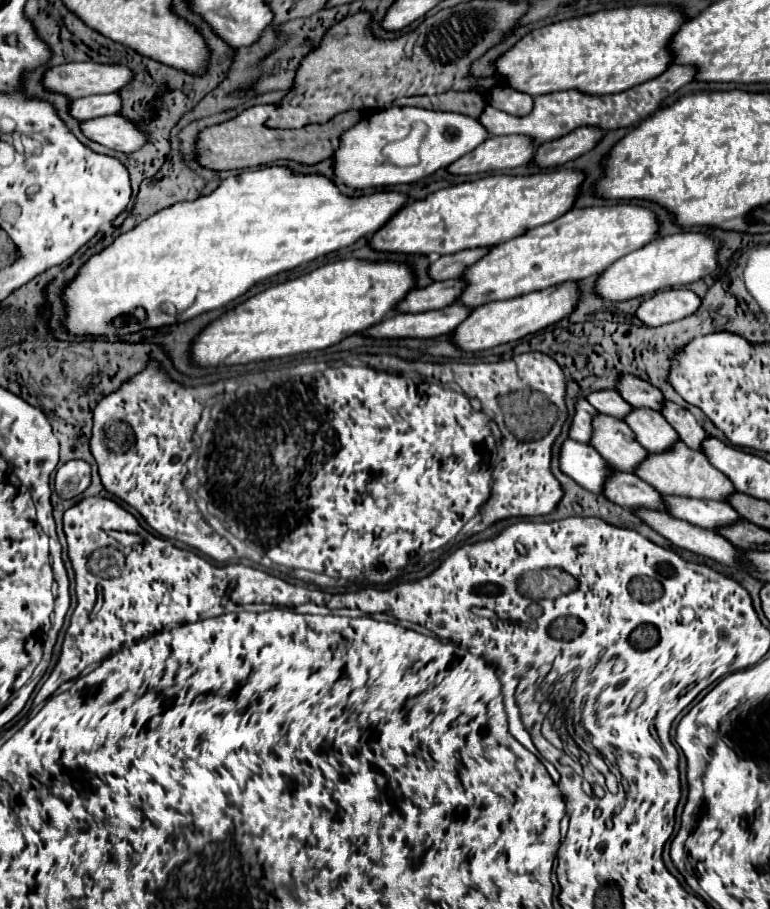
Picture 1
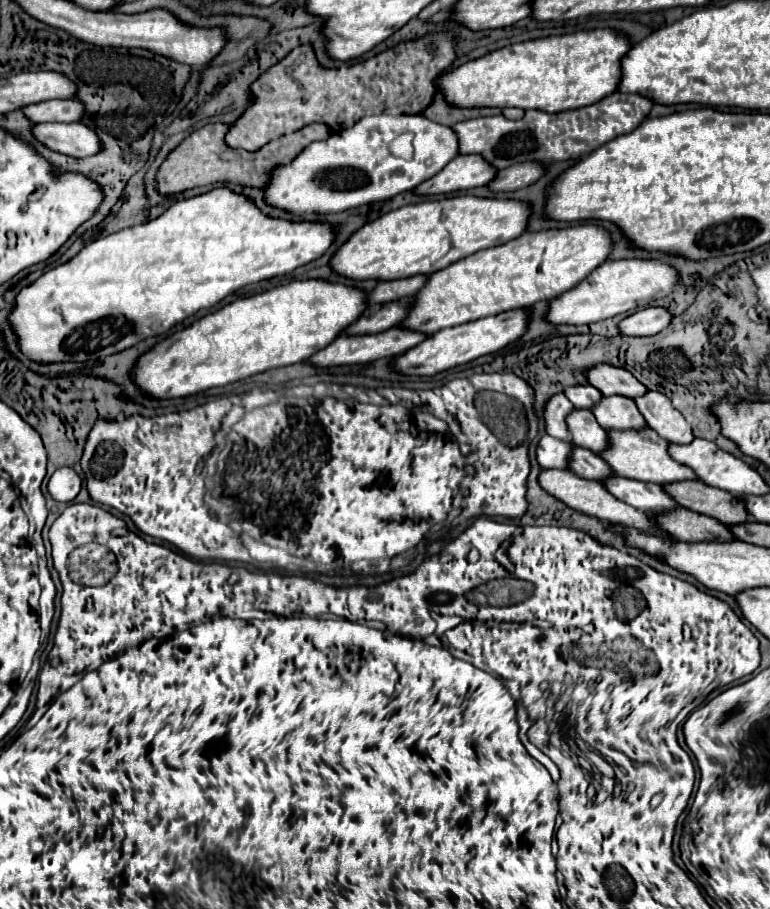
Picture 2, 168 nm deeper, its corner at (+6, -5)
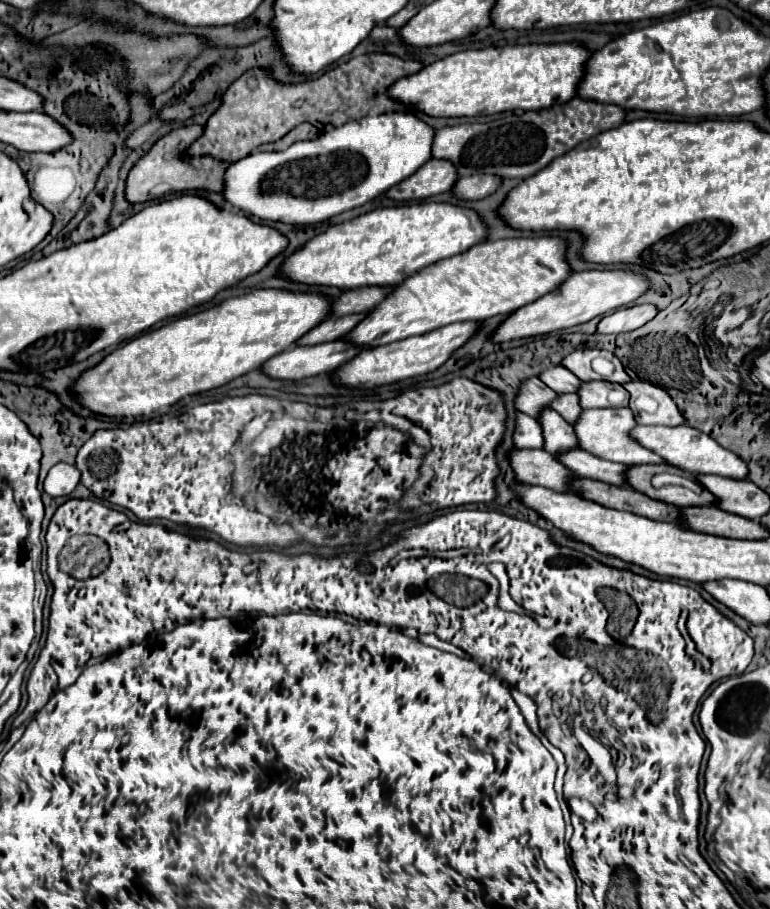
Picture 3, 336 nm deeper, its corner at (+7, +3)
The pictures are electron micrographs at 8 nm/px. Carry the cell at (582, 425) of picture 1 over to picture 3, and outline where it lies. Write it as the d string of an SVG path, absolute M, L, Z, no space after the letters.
M527 378L521 382L517 396L515 396L515 408L519 412L531 414L533 418L539 416L539 410L543 406L547 406L551 402L551 398L555 398L557 394L547 388L539 378Z

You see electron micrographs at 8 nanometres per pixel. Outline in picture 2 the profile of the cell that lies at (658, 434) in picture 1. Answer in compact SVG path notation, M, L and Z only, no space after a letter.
M624 396L602 398L592 408L592 412L598 424L606 430L642 430L644 426L648 426L634 400Z

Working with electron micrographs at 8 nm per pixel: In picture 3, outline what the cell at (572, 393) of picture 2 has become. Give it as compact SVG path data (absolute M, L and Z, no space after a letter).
M551 366L547 370L543 370L539 374L539 380L549 386L551 390L555 390L557 394L565 394L565 392L577 392L581 380L569 372L565 366Z

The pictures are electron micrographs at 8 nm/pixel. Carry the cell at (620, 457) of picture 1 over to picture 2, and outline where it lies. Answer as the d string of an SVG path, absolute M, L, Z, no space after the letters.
M574 410L568 414L568 430L576 446L588 448L594 454L608 450L608 432L596 422L592 410Z

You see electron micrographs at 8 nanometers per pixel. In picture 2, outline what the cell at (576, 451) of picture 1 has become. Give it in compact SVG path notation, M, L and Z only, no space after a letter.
M542 436L538 442L538 462L544 470L570 470L570 454L574 450L572 442L556 440L552 436Z

